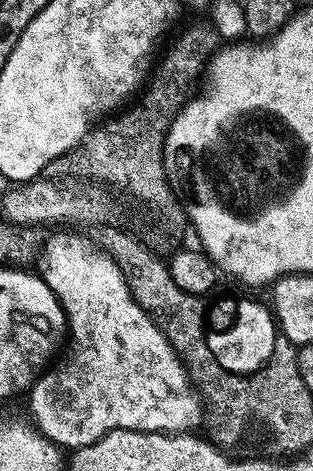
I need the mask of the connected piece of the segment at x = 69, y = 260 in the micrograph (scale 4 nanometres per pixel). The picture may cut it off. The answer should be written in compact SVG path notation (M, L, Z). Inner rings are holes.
M59 230L56 236L51 236L42 241L41 251L37 256L38 275L42 276L43 281L47 283L53 290L53 294L59 300L59 304L63 308L63 313L67 316L67 326L69 329L69 344L71 340L71 353L54 366L48 367L46 371L40 375L39 379L31 385L29 389L29 397L31 396L31 416L34 427L38 432L50 440L52 444L60 449L76 450L78 448L87 447L90 444L97 443L103 435L109 434L110 431L121 430L127 431L145 431L145 432L163 432L163 433L194 433L198 424L202 422L203 416L205 420L205 404L201 399L196 387L191 383L191 377L187 374L187 366L179 359L179 355L173 350L173 346L165 338L165 334L161 331L150 314L136 302L133 294L127 285L127 279L123 277L123 272L119 268L119 264L111 257L108 252L103 251L94 239L89 240L85 236L78 236L75 230Z

